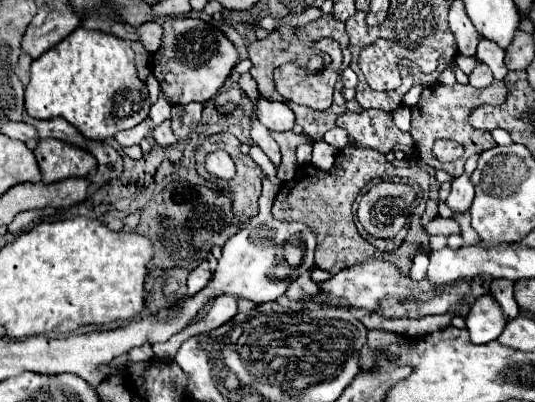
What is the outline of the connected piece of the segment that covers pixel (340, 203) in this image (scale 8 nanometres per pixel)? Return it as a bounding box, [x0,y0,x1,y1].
[272,145,430,273]

